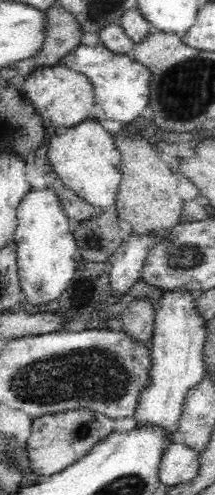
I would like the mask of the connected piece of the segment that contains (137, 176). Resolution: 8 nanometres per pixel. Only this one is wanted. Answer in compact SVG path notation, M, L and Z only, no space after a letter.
M115 135L115 144L121 155L121 181L117 191L116 210L122 219L126 219L134 236L171 235L175 227L182 222L185 201L178 194L178 177L171 164L165 162L152 148L148 140L134 136L131 142Z

